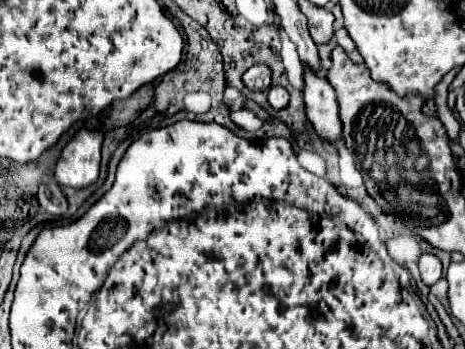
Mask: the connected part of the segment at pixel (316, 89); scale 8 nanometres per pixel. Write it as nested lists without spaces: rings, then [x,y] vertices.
[[[305,68],[305,108],[307,118],[315,126],[317,134],[327,144],[337,144],[343,138],[341,118],[335,100],[335,92],[331,90],[327,78],[315,76],[313,70]]]

